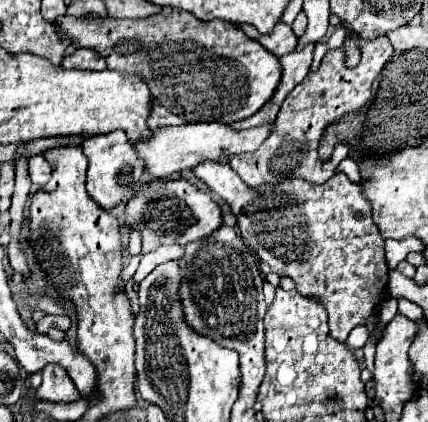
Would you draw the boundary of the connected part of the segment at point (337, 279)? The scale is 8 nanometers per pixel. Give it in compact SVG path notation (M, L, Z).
M203 162L191 172L233 208L239 232L245 244L255 252L259 268L265 274L275 272L277 276L289 276L301 296L317 300L327 310L331 336L335 340L345 342L349 332L361 324L367 326L369 334L373 332L379 310L385 302L389 266L385 260L385 238L381 238L369 214L369 202L365 202L359 184L351 182L343 172L339 172L325 184L311 184L303 178L291 178L285 182L261 184L257 188L251 188L237 176L237 172L229 164L217 162Z

